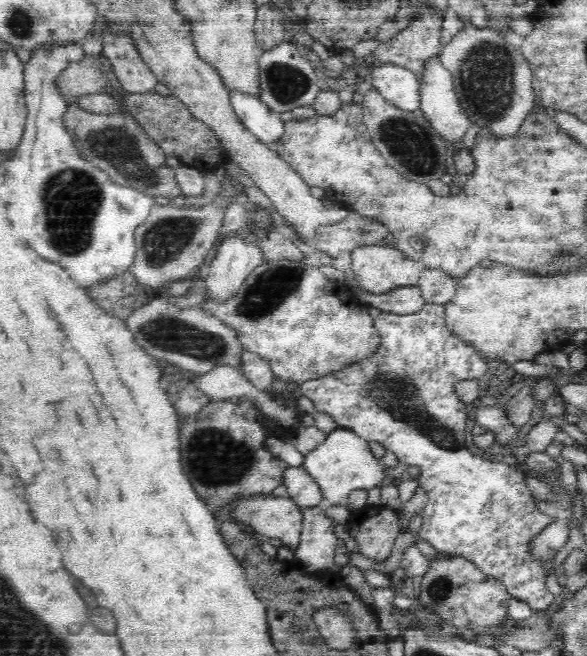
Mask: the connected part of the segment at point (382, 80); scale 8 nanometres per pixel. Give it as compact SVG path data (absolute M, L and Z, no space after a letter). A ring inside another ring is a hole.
M373 63L368 67L371 88L402 110L419 109L421 79L415 72L394 63Z

